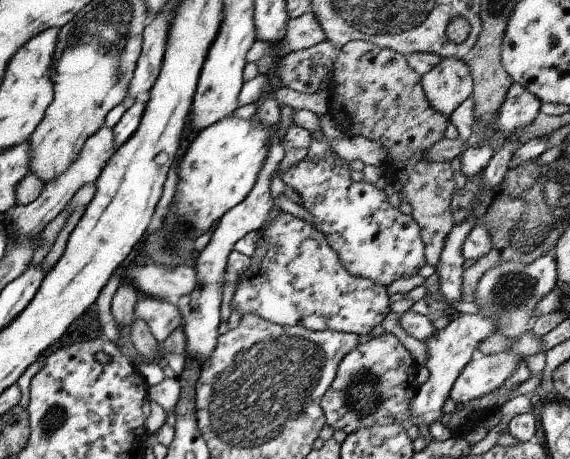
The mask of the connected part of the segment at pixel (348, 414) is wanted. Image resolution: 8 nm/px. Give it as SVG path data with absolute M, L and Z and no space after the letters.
M384 332L380 337L359 344L342 358L336 378L321 398L326 425L330 425L334 430L344 430L349 435L359 428L368 428L374 425L389 425L392 423L406 425L406 422L410 423L410 405L419 389L419 384L416 382L418 368L419 366L412 359L410 351L392 333Z

